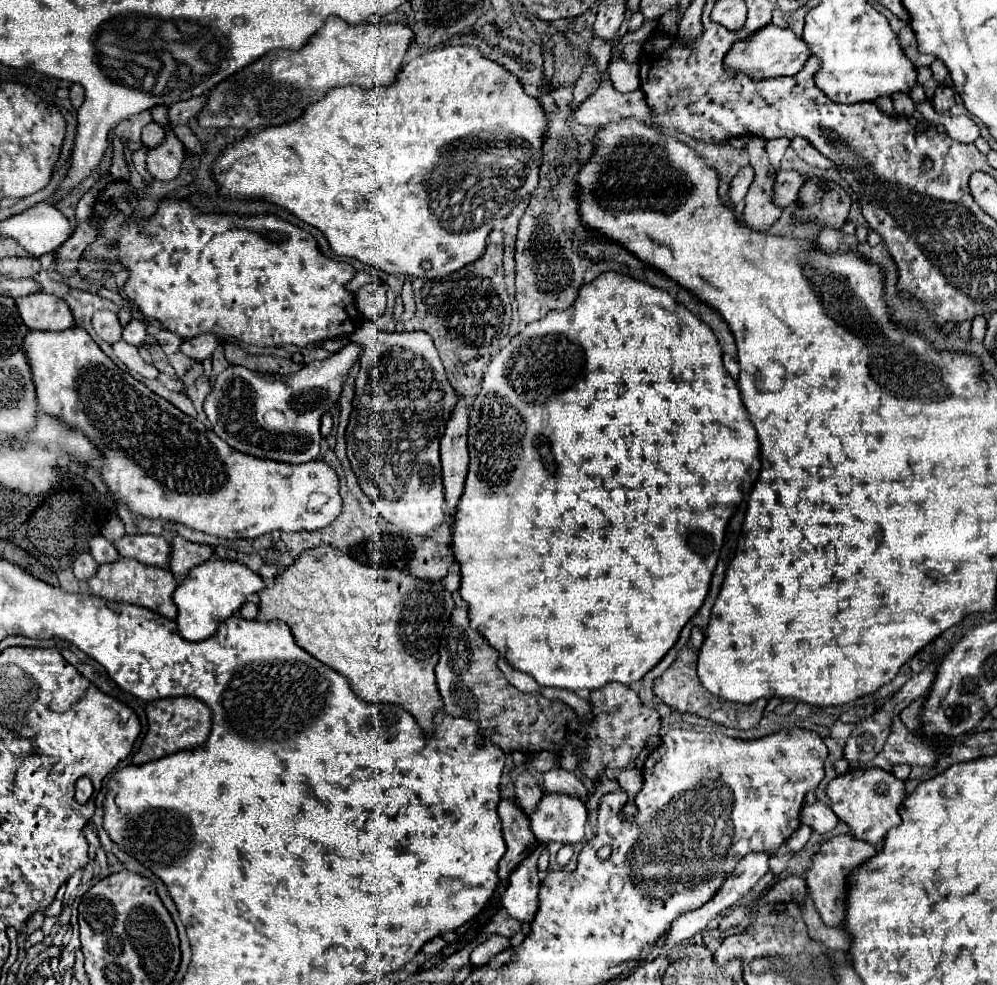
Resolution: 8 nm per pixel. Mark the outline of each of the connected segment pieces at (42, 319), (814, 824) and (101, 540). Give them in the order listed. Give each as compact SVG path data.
M34 293L16 299L18 313L26 321L28 329L40 331L64 331L74 325L74 317L68 305L48 293Z
M816 801L814 805L804 805L802 807L800 823L812 827L818 833L828 833L836 827L838 817L834 815L834 811L828 805L824 805L822 801Z
M94 535L88 541L88 545L90 545L90 553L92 553L92 557L96 559L98 565L114 563L118 559L118 551L116 551L114 543L106 541L106 537L102 537L102 535Z

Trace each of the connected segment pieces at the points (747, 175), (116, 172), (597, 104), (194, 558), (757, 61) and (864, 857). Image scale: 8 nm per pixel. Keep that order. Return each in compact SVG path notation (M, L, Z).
M750 165L742 167L742 169L738 171L738 175L732 179L728 195L730 195L730 201L732 201L734 205L740 203L740 201L746 197L746 191L748 191L748 187L752 185L752 179L754 179L754 171L752 171Z
M117 137L112 139L113 161L109 172L114 177L120 177L123 181L130 181L130 171L124 156L124 145Z
M608 70L604 71L602 77L604 81L600 83L600 87L574 109L572 115L574 123L602 127L610 121L618 121L626 117L652 123L650 107L646 105L646 99L642 97L640 89L634 93L620 93L614 89Z
M174 537L168 569L170 573L184 577L194 565L208 561L212 555L214 555L214 549L210 545L194 545L192 541L186 541L184 537Z
M770 25L766 29L760 29L754 35L750 35L750 39L736 43L726 57L726 67L746 71L754 79L760 79L760 77L792 77L804 69L810 55L812 55L810 47L804 43L804 39L796 37L794 31Z
M836 835L822 843L822 849L814 855L812 867L806 873L808 893L818 909L818 915L828 927L842 927L846 919L846 893L848 893L848 875L866 863L870 857L876 855L876 847L872 847L866 841L860 841L850 835Z

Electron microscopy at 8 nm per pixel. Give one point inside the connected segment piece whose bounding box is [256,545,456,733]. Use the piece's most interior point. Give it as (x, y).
(379, 627)

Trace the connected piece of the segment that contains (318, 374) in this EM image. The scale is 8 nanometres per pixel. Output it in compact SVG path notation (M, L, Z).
M348 343L324 361L312 361L292 375L258 373L242 365L226 367L204 399L204 413L212 431L232 449L260 459L282 463L308 463L320 455L320 417L334 409L342 393L342 381L362 347Z

